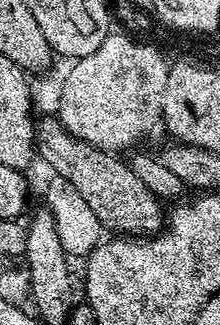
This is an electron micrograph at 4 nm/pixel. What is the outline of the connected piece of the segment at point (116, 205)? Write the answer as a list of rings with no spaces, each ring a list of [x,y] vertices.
[[[58,118],[39,119],[37,123],[37,155],[41,160],[44,159],[57,174],[64,184],[74,187],[80,193],[81,198],[89,208],[93,209],[93,214],[100,222],[102,230],[107,233],[114,233],[119,237],[151,237],[156,233],[162,232],[165,227],[164,204],[154,195],[137,177],[137,173],[131,168],[130,162],[119,159],[118,154],[110,151],[103,151],[95,147],[92,143],[85,143],[72,136],[59,122]]]

